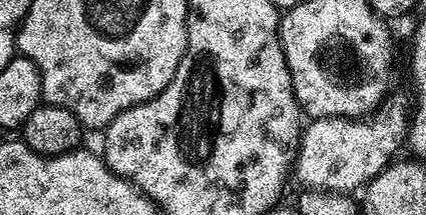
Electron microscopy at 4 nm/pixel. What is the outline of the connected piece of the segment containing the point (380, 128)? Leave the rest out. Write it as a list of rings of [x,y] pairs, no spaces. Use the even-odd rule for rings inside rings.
[[[378,113],[376,116],[370,117],[368,120],[354,120],[351,118],[314,118],[304,127],[301,135],[301,149],[299,151],[299,157],[295,163],[296,169],[301,169],[301,178],[305,181],[305,184],[312,184],[317,188],[324,188],[326,190],[332,190],[334,192],[353,192],[353,189],[364,187],[368,182],[371,181],[376,174],[380,174],[386,166],[390,165],[394,161],[396,152],[400,146],[404,147],[407,142],[407,118],[401,114],[381,114]]]

